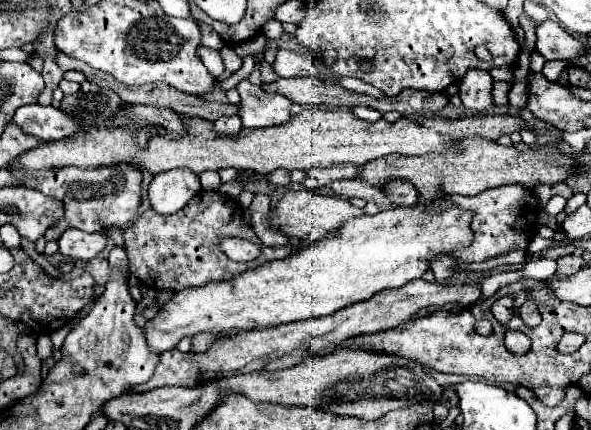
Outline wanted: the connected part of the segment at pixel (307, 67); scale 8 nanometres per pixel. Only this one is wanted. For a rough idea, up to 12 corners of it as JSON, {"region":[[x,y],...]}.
{"region":[[278,50],[272,64],[280,78],[326,78],[308,56]]}

